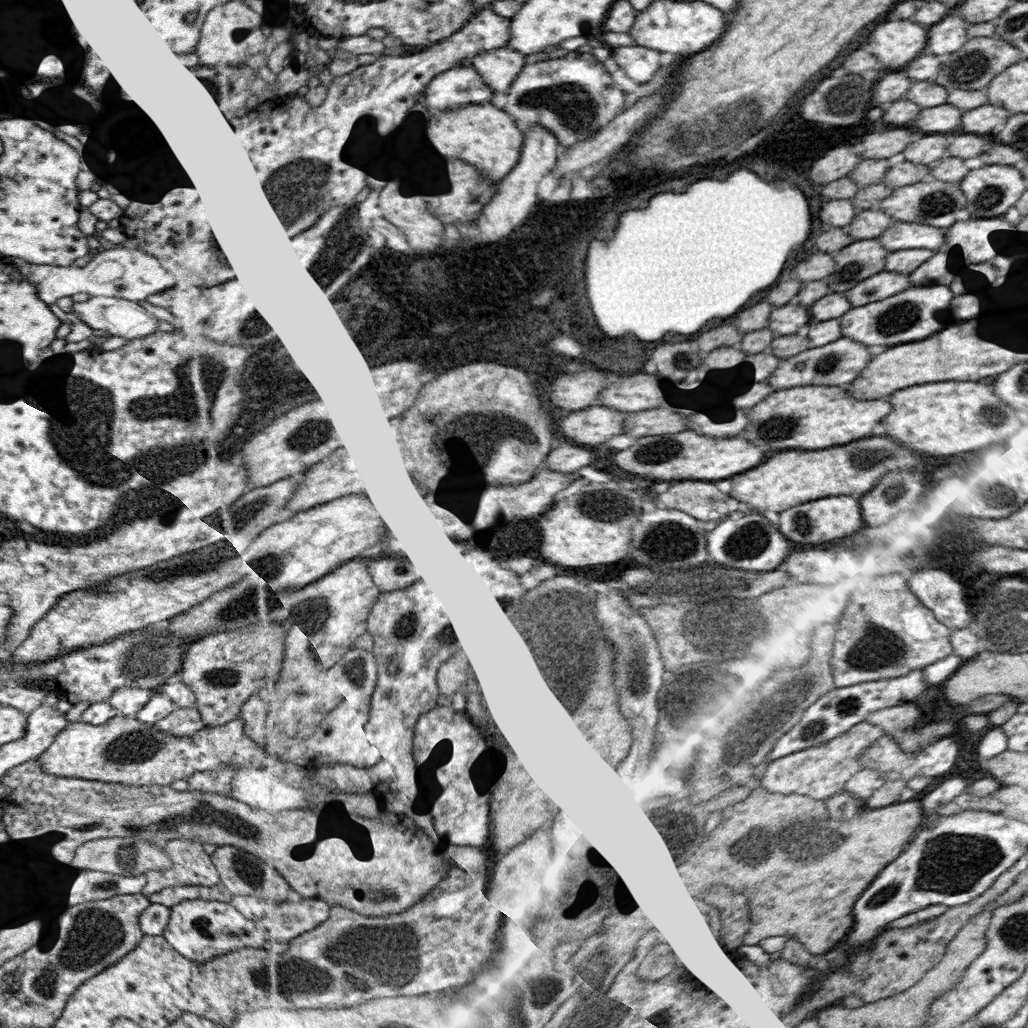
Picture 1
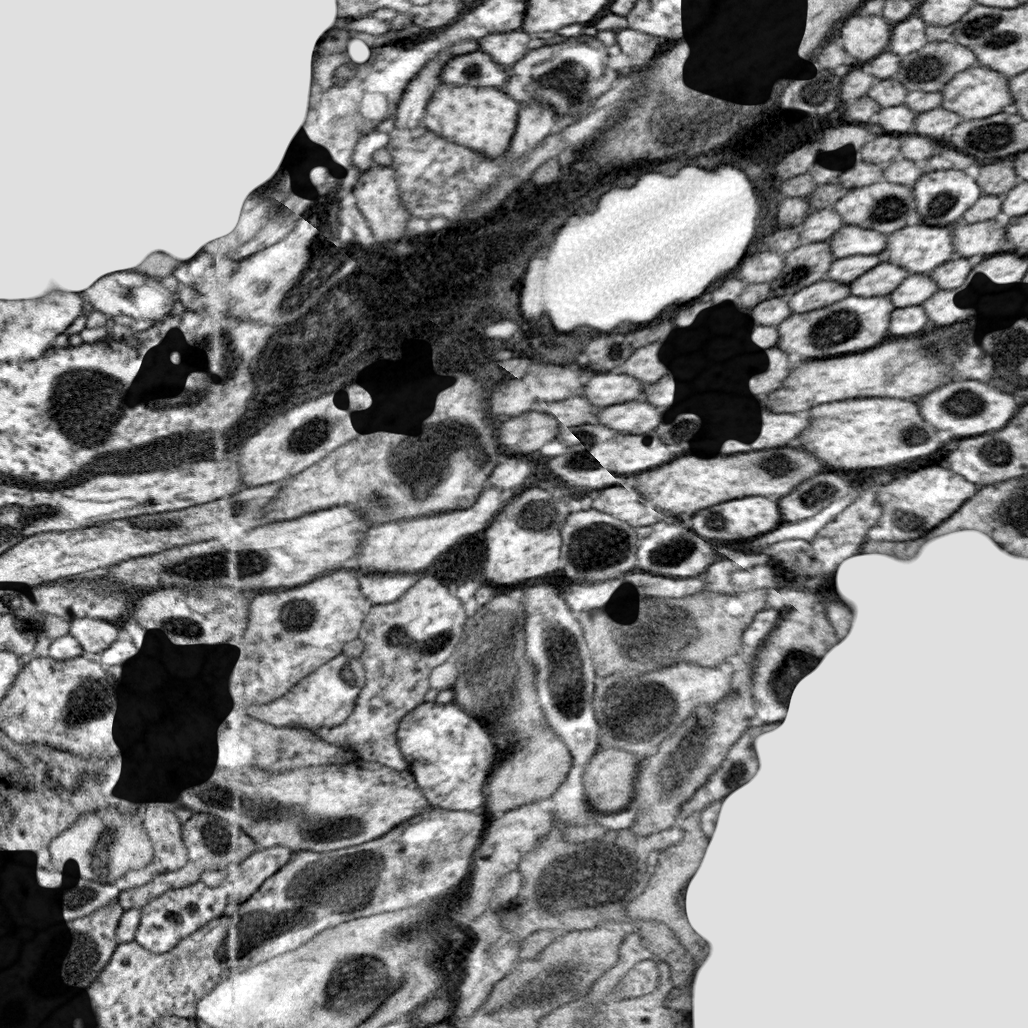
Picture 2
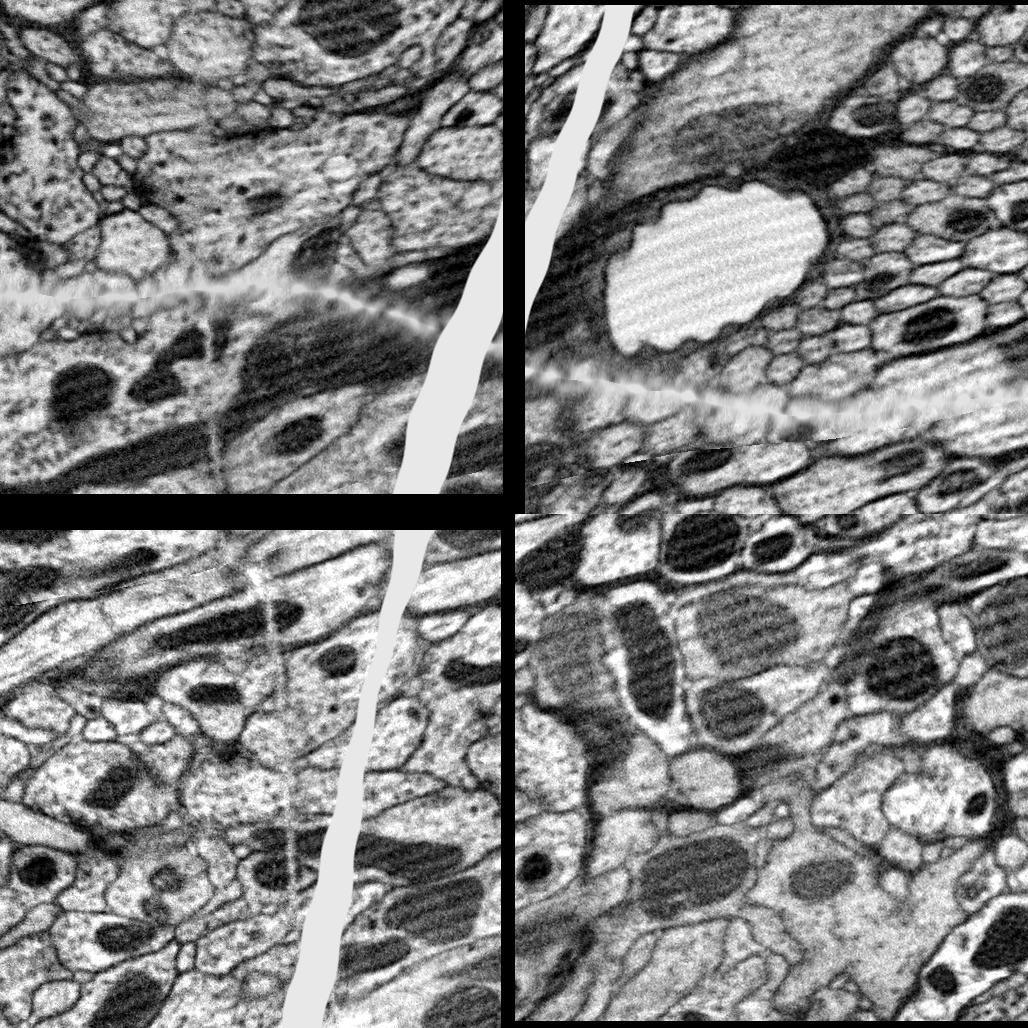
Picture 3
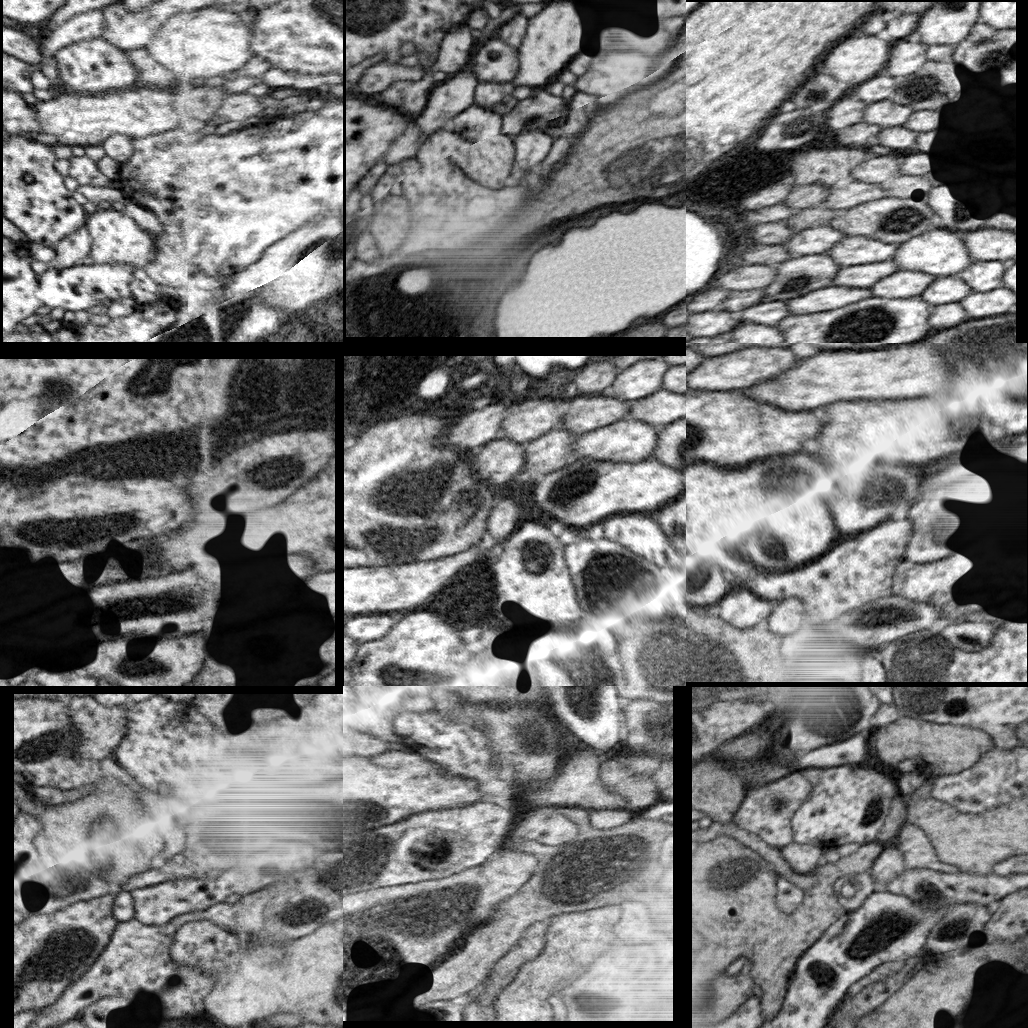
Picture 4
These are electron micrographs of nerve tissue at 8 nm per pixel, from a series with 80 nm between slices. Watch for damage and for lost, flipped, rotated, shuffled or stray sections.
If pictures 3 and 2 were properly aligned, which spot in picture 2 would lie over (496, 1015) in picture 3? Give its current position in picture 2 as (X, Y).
(388, 986)

